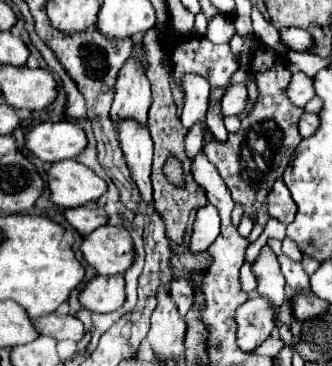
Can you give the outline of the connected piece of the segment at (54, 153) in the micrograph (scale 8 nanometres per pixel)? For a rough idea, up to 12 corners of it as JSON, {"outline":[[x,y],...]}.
{"outline":[[46,121],[24,147],[44,163],[76,159],[86,133],[70,121]]}

